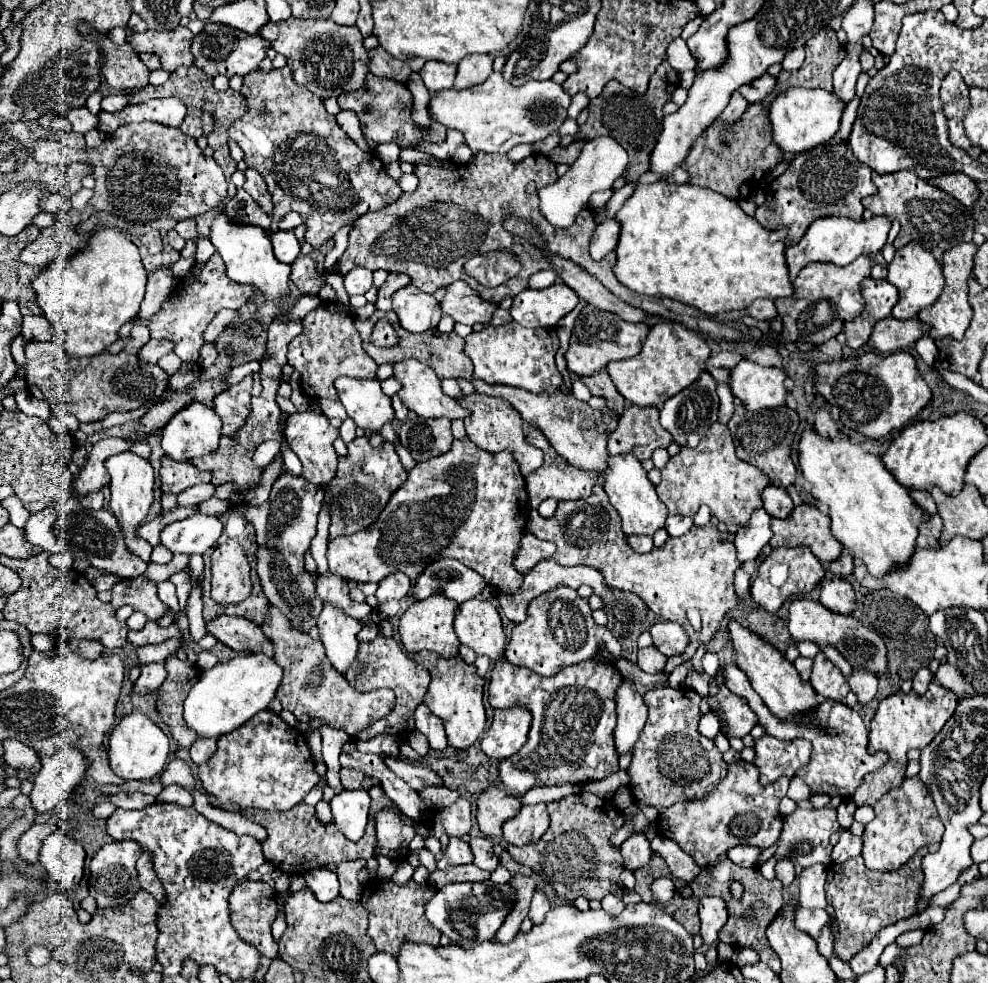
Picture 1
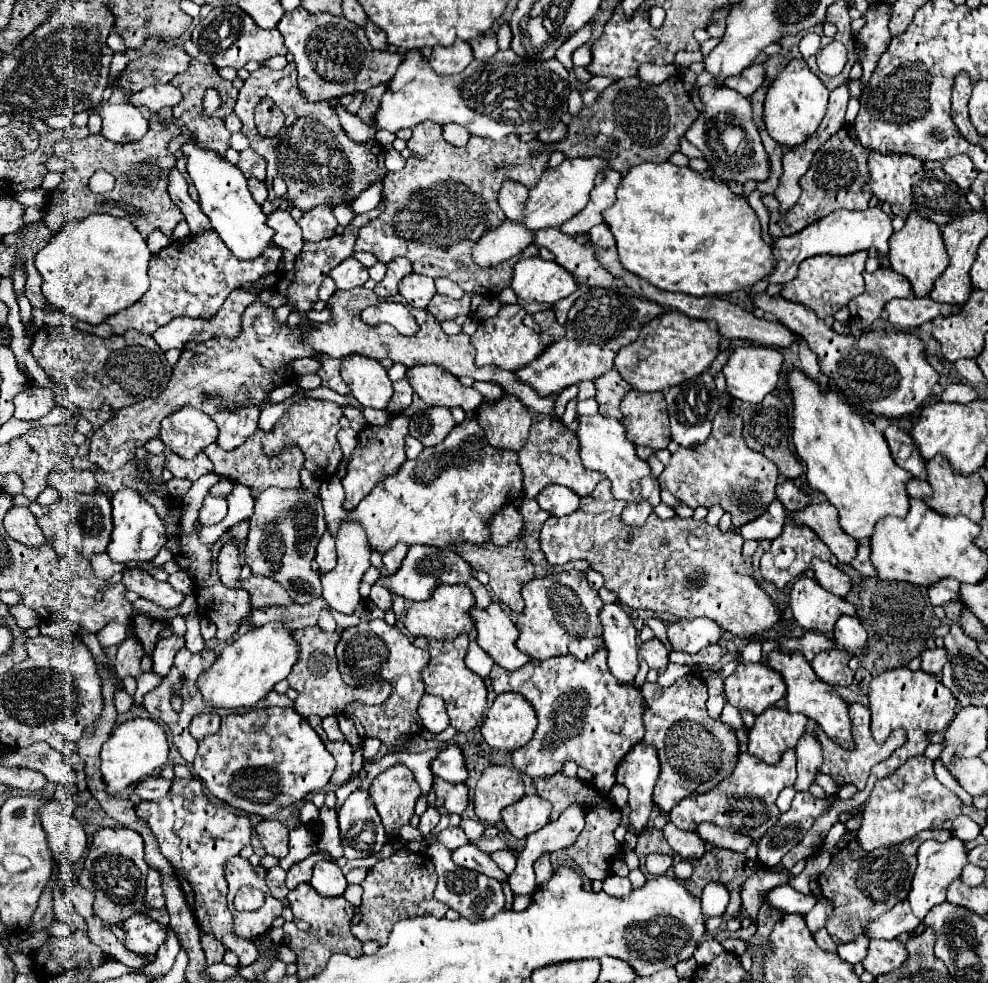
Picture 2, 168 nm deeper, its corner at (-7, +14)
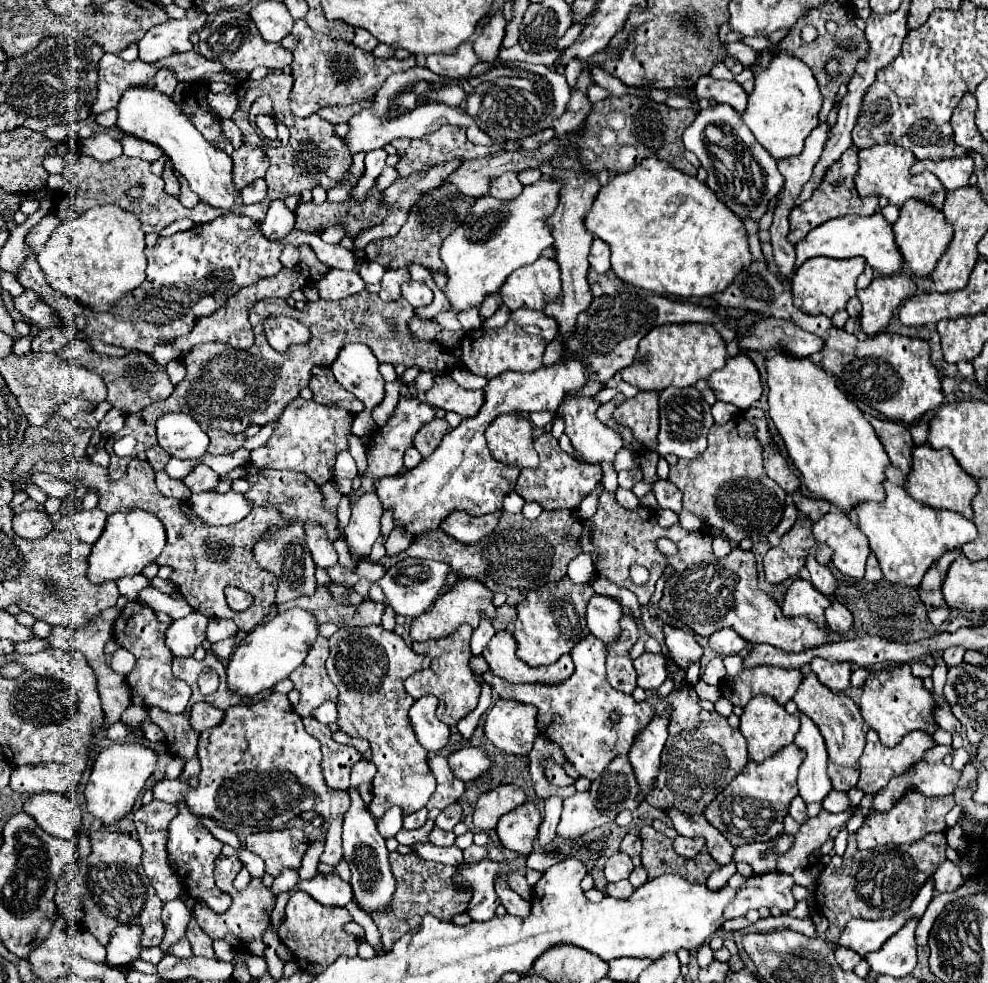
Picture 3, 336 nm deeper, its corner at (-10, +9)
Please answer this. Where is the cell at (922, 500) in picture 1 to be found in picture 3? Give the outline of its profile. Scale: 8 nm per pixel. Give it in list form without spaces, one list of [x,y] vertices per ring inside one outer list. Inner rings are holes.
[[[869,418],[871,426],[875,428],[881,444],[885,446],[885,452],[903,474],[911,472],[911,450],[913,450],[913,440],[909,430],[901,422],[893,420],[879,420],[879,418]]]

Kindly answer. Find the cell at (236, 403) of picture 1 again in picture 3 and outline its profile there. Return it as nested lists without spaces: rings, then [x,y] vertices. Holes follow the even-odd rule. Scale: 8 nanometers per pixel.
[[[207,432],[209,436],[209,446],[207,452],[217,456],[217,454],[231,454],[237,448],[243,446],[245,436],[243,434],[231,434],[231,432]]]

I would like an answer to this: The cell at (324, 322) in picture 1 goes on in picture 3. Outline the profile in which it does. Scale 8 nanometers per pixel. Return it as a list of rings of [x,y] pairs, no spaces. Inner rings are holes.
[[[315,366],[311,370],[311,382],[309,382],[309,388],[313,392],[313,400],[315,402],[321,402],[323,406],[329,406],[329,404],[335,404],[335,402],[341,402],[341,400],[353,400],[355,396],[347,390],[343,390],[343,386],[339,386],[331,374],[329,368],[325,366]]]

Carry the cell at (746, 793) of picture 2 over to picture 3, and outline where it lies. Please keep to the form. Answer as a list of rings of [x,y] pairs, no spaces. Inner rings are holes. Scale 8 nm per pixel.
[[[787,744],[783,750],[775,752],[763,762],[749,760],[743,772],[713,798],[703,816],[711,826],[725,834],[725,838],[735,848],[751,842],[769,842],[779,838],[779,834],[783,834],[783,818],[787,816],[791,800],[797,796],[795,780],[803,758],[805,754],[799,750],[799,746]]]

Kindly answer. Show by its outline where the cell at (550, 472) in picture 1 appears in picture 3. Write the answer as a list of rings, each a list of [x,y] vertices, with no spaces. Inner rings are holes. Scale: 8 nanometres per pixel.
[[[547,432],[541,434],[535,440],[535,450],[539,454],[539,466],[537,468],[523,468],[521,476],[517,480],[515,492],[525,500],[525,502],[537,502],[543,510],[557,510],[557,508],[567,508],[567,510],[577,510],[581,500],[599,484],[601,480],[601,466],[591,466],[591,464],[581,464],[567,456],[561,448],[559,442]]]

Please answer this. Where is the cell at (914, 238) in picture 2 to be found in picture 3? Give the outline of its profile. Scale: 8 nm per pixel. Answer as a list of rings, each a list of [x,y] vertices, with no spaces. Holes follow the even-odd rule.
[[[907,200],[905,206],[901,206],[899,210],[899,218],[893,224],[895,230],[895,240],[899,242],[899,248],[903,252],[903,258],[907,262],[907,266],[917,274],[917,276],[929,276],[939,258],[945,254],[951,238],[953,238],[953,230],[951,224],[947,222],[945,214],[941,210],[935,210],[933,206],[927,206],[925,202],[919,200]]]

